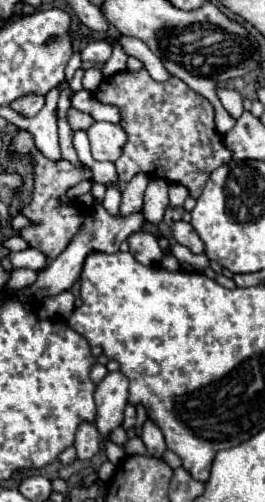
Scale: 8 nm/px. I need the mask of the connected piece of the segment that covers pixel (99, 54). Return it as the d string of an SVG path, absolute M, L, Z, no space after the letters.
M92 40L92 42L86 44L84 50L80 50L80 56L82 56L84 62L100 62L100 64L104 64L110 58L110 52L112 52L112 46L108 42Z

